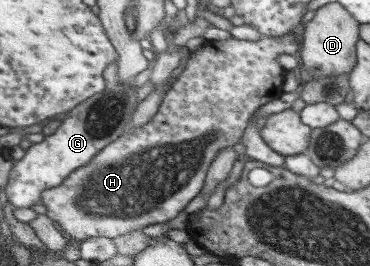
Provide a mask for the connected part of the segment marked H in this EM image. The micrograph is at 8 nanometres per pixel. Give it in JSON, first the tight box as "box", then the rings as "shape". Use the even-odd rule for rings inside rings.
{"box":[42,31,299,243],"shape":[[[292,31],[273,38],[260,36],[259,40],[255,40],[255,42],[237,40],[235,38],[221,41],[205,39],[205,43],[199,50],[190,52],[185,69],[180,73],[181,77],[171,84],[171,88],[166,92],[157,113],[149,122],[140,128],[136,128],[137,131],[129,131],[126,136],[113,141],[112,144],[102,149],[93,160],[70,175],[69,179],[66,180],[62,186],[49,189],[43,193],[42,203],[46,206],[48,211],[47,216],[53,222],[57,222],[57,224],[72,237],[75,243],[87,240],[91,237],[109,237],[115,239],[121,235],[145,229],[145,227],[149,227],[149,225],[166,223],[171,219],[175,219],[179,213],[183,212],[189,202],[201,192],[203,182],[205,182],[205,177],[207,177],[207,169],[209,169],[209,164],[214,158],[214,155],[221,148],[237,145],[240,141],[240,137],[244,136],[244,131],[247,129],[249,122],[254,121],[254,117],[257,117],[257,109],[261,109],[261,105],[269,105],[269,101],[277,101],[277,98],[281,97],[282,93],[285,93],[284,83],[285,76],[288,75],[288,72],[285,70],[285,65],[281,65],[281,53],[296,56],[298,50],[299,44]]]}

